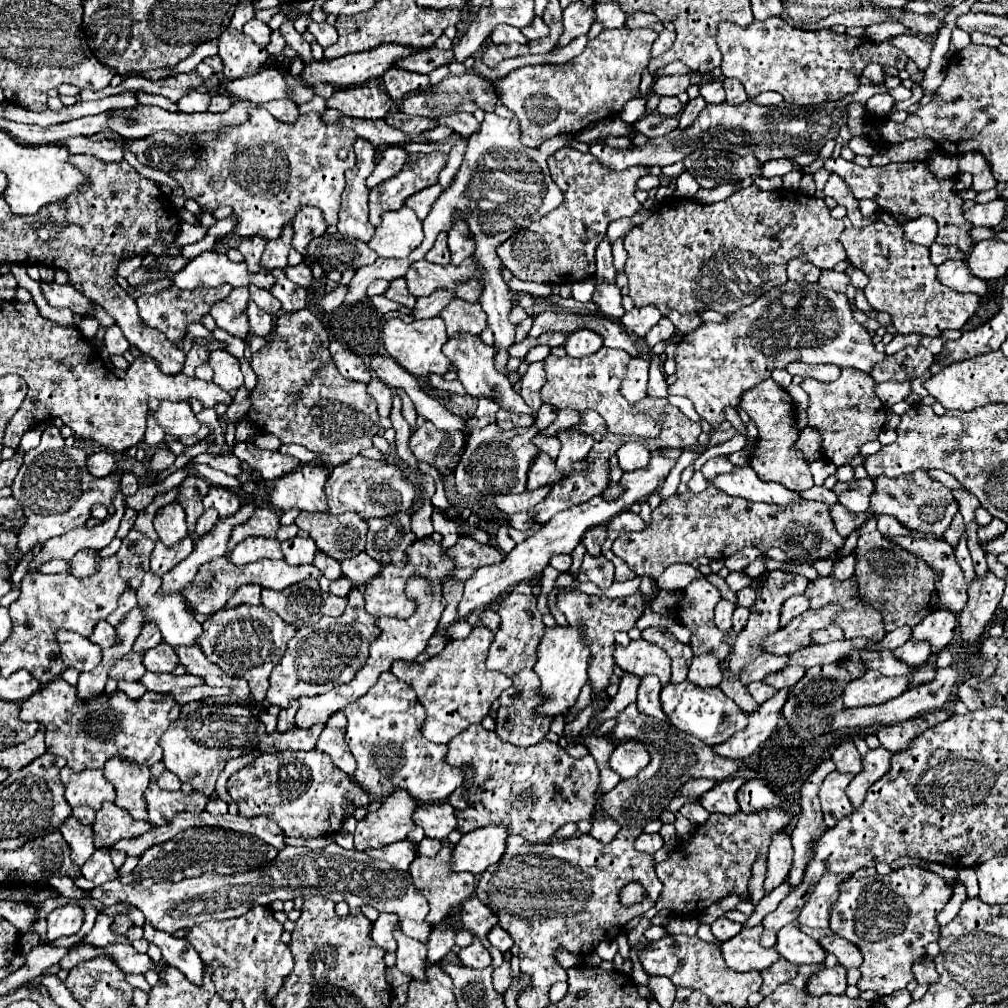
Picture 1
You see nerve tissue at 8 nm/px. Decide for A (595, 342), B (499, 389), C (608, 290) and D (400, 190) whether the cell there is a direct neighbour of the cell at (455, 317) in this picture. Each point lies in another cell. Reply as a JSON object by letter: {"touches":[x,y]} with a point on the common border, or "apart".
{"A":"apart","B":{"touches":[464,333]},"C":"apart","D":"apart"}

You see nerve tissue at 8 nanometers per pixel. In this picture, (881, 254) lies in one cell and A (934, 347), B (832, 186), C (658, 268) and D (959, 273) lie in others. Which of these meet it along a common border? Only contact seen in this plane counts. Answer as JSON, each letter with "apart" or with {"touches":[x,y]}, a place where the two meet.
{"A":{"touches":[932,336]},"B":{"touches":[864,226]},"C":{"touches":[842,244]},"D":{"touches":[951,288]}}

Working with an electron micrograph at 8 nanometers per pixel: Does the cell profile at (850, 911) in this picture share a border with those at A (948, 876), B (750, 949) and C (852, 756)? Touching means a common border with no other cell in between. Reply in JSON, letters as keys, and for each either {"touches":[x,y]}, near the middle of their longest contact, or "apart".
{"A":{"touches":[940,877]},"B":"apart","C":"apart"}

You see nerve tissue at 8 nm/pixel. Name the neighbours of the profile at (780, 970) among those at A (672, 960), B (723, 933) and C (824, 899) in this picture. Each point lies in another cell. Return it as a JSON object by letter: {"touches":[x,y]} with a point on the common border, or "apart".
{"A":{"touches":[761,981]},"B":"apart","C":"apart"}

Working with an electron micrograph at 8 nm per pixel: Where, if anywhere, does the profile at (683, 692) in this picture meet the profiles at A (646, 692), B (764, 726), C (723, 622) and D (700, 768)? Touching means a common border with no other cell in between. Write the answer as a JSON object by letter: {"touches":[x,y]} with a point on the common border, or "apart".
{"A":{"touches":[660,704]},"B":{"touches":[734,734]},"C":"apart","D":{"touches":[688,733]}}

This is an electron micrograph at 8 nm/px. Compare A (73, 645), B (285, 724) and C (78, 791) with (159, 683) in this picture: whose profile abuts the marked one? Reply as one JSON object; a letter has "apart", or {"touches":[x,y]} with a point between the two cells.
{"A":"apart","B":"apart","C":"apart"}

